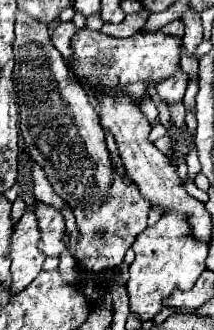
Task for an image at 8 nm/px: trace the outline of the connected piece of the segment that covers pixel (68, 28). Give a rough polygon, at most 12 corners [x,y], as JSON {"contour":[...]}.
{"contour":[[72,21],[60,23],[52,33],[54,47],[70,63]]}

